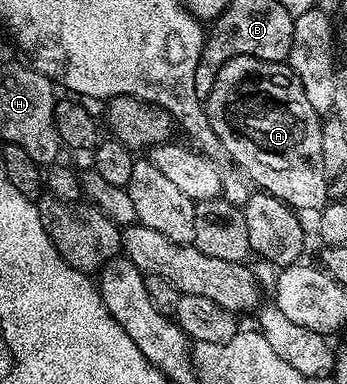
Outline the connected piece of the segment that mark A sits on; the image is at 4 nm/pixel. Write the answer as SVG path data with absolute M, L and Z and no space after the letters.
M234 56L226 60L214 80L214 88L210 88L206 96L206 109L218 140L222 140L225 155L241 166L237 167L253 187L265 194L273 194L297 212L319 212L328 205L330 195L322 168L322 118L310 108L310 100L306 100L298 76L294 76L288 65L254 56Z

